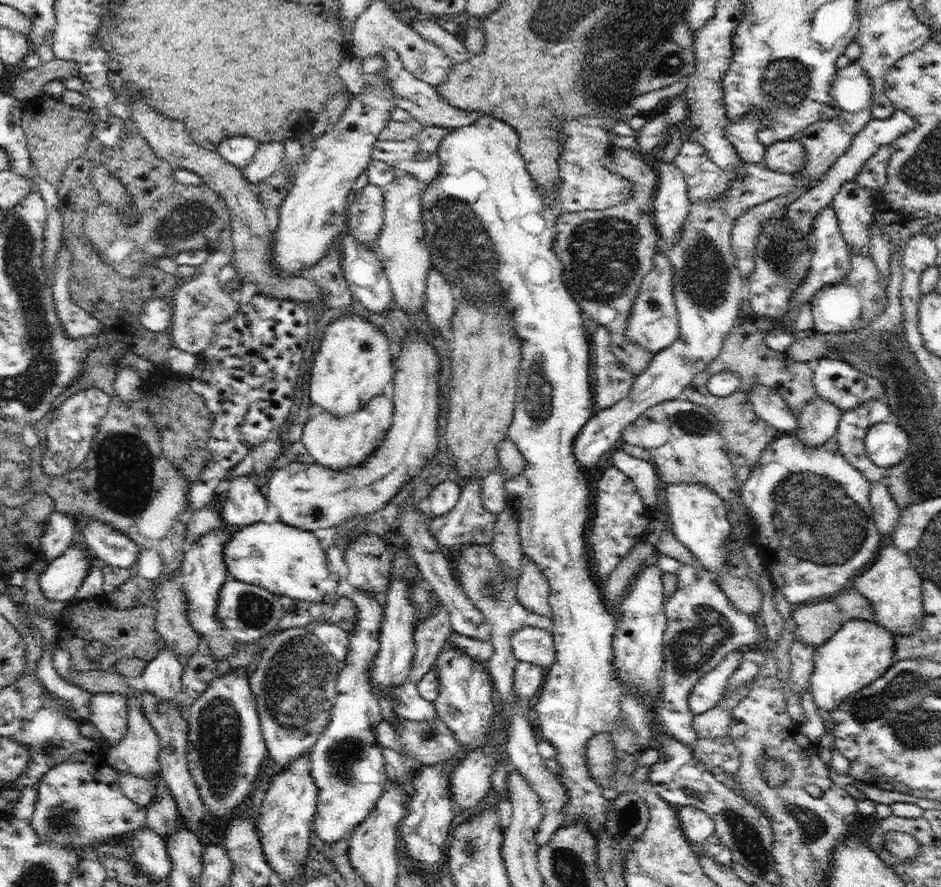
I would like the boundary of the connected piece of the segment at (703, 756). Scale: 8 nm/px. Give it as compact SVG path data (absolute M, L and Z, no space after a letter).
M716 737L716 739L700 739L692 748L692 754L700 763L711 770L713 767L720 767L724 773L735 777L741 764L738 747L732 743L732 737Z

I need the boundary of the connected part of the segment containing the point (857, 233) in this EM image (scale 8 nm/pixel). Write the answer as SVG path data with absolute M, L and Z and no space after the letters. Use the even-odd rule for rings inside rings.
M845 182L831 202L844 240L854 253L870 255L870 227L877 191Z

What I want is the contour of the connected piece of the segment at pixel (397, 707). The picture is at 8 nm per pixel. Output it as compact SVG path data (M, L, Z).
M404 682L402 686L394 688L390 695L394 699L394 711L398 718L416 722L436 720L435 704L420 696L416 683Z

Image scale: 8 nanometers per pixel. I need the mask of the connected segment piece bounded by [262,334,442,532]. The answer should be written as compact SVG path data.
M411 335L404 341L397 361L390 393L394 404L392 426L380 448L366 458L364 464L346 470L332 470L316 462L290 463L274 467L262 487L266 500L278 508L280 522L307 531L336 527L348 519L378 513L409 482L436 457L439 438L437 435L440 402L438 371L440 360L436 348Z

